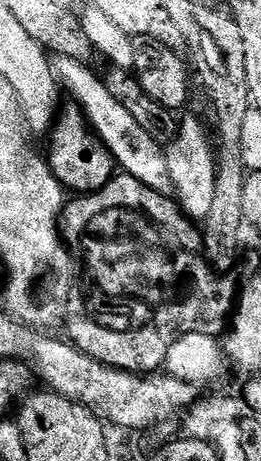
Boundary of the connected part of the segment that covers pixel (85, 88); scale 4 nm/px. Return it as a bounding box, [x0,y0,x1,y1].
[51,55,174,193]

